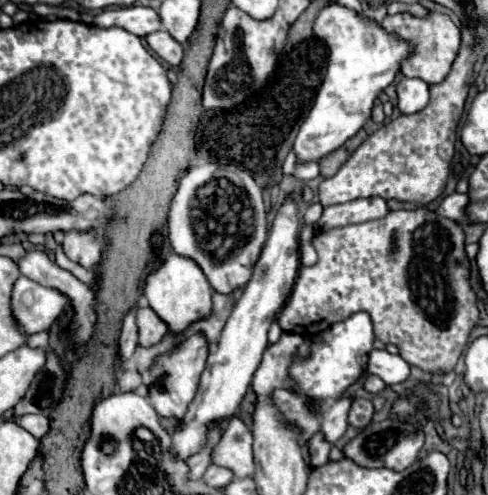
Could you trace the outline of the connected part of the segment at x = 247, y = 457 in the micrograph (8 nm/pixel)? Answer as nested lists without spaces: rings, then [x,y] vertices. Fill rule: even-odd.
[[[234,417],[222,435],[222,441],[214,449],[212,463],[232,469],[236,473],[236,477],[252,477],[254,461],[252,461],[250,427]]]

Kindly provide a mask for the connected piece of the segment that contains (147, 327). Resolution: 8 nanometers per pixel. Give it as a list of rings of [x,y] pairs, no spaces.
[[[140,307],[138,309],[138,335],[140,347],[152,347],[162,341],[162,337],[168,333],[166,323],[150,309],[150,307]]]

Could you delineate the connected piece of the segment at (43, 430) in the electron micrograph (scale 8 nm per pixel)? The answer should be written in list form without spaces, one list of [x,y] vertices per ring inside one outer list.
[[[26,415],[18,419],[18,425],[22,425],[36,439],[42,439],[50,431],[50,419],[46,415]]]

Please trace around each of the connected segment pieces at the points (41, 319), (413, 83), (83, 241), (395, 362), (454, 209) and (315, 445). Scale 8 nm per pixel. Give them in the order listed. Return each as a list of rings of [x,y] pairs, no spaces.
[[[22,275],[12,289],[12,317],[18,331],[26,337],[50,329],[66,303],[62,293],[46,289]]]
[[[400,79],[396,85],[398,95],[398,109],[400,113],[416,113],[428,105],[428,83],[422,79]]]
[[[64,233],[62,249],[70,261],[86,269],[96,269],[102,261],[102,245],[92,233]]]
[[[374,349],[368,355],[366,371],[378,375],[386,385],[394,385],[408,379],[410,365],[400,355],[390,355],[386,349]]]
[[[452,193],[448,197],[442,199],[442,203],[438,205],[436,213],[446,217],[446,219],[452,219],[452,221],[458,221],[462,223],[464,221],[464,209],[468,205],[468,197],[466,195],[460,195],[460,193]]]
[[[316,433],[310,441],[308,441],[308,449],[310,449],[310,467],[318,467],[324,465],[328,461],[328,451],[330,451],[330,443],[322,441],[322,433]]]

